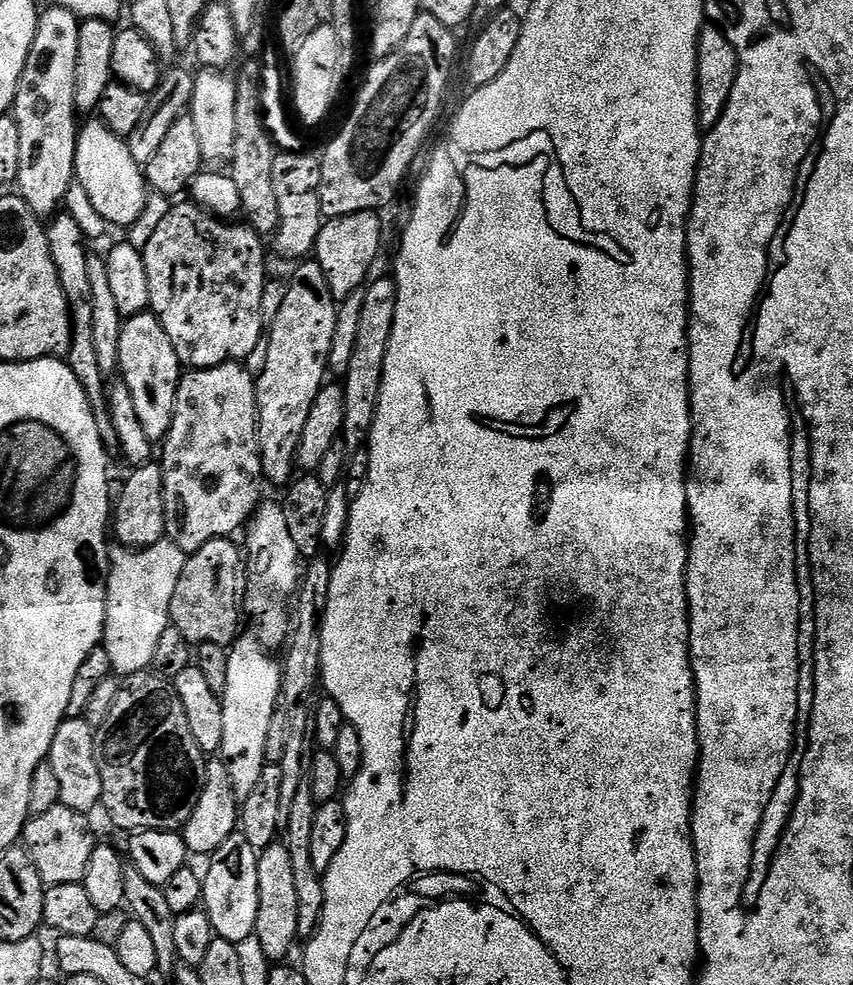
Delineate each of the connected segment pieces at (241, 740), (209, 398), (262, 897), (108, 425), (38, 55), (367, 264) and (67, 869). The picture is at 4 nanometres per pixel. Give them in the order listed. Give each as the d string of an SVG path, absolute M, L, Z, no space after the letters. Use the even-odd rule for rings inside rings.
M241 635L232 645L228 656L228 669L224 672L224 692L222 688L222 746L218 756L224 761L226 770L230 774L230 782L236 791L237 801L243 802L246 794L254 790L258 783L258 777L265 766L264 751L266 750L266 738L270 734L272 725L278 716L278 705L282 700L282 664L276 660L271 651L260 644L255 635Z
M243 363L219 364L213 368L188 370L180 377L176 409L164 448L164 509L166 536L183 552L197 552L206 542L235 537L262 500L260 484L265 483L256 423L256 381Z
M283 843L271 844L259 853L258 918L254 938L261 943L268 962L284 962L298 944L298 890L294 887L294 866Z
M60 214L47 225L48 241L50 242L50 258L54 258L54 266L58 270L58 282L62 282L62 290L68 295L68 309L72 315L72 341L66 357L68 369L78 378L78 386L84 388L86 398L92 407L92 413L98 426L98 434L102 438L105 449L116 450L120 447L118 434L114 432L114 422L108 409L109 389L104 388L106 373L98 366L98 353L94 350L94 306L90 294L90 282L94 271L88 265L89 241L85 239L82 227L72 216ZM53 223L53 224L52 224Z
M45 7L40 13L38 34L34 36L34 46L30 48L30 58L26 58L26 70L22 70L22 82L18 82L18 98L14 115L18 130L22 134L18 142L18 154L22 158L18 166L15 187L19 196L41 218L52 218L61 211L76 178L76 138L78 135L78 113L74 102L74 86L78 70L78 30L81 19L76 13L57 8Z
M376 212L346 214L333 220L325 219L316 239L314 259L322 266L326 282L337 301L346 299L354 290L364 288L369 279L368 271L380 252L380 220Z
M62 803L56 804L46 814L32 816L24 825L22 844L34 862L45 885L83 884L86 866L90 866L90 854L94 854L98 837L92 833L92 824L87 815L70 810Z

